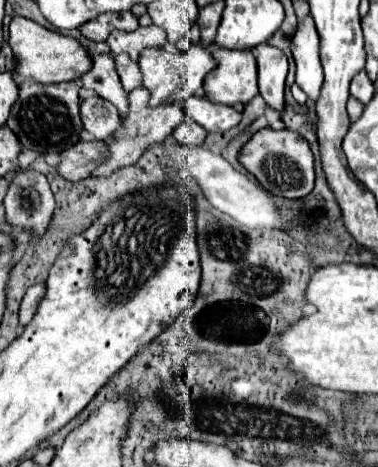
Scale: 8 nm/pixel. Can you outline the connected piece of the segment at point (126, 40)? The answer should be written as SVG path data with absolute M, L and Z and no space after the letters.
M148 26L148 28L136 28L134 32L110 32L106 38L106 44L110 46L110 52L122 54L126 52L132 60L138 60L140 52L146 48L164 48L168 44L166 32L158 26Z

